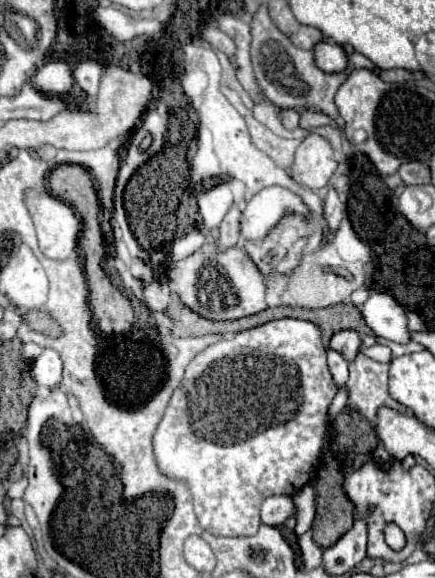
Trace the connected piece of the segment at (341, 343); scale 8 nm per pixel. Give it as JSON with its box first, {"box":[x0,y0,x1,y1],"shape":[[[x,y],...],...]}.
{"box":[330,331,362,361],"shape":[[[338,331],[332,339],[330,339],[330,347],[338,353],[344,355],[346,361],[352,361],[360,347],[362,347],[362,341],[360,341],[360,335],[356,331]]]}

